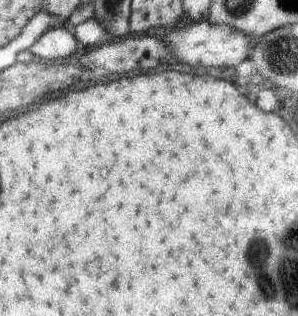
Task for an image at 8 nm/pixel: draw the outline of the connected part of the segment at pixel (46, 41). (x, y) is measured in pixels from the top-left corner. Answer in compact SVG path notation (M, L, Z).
M58 25L46 30L29 48L34 60L37 58L55 60L80 51L71 30L66 25Z

